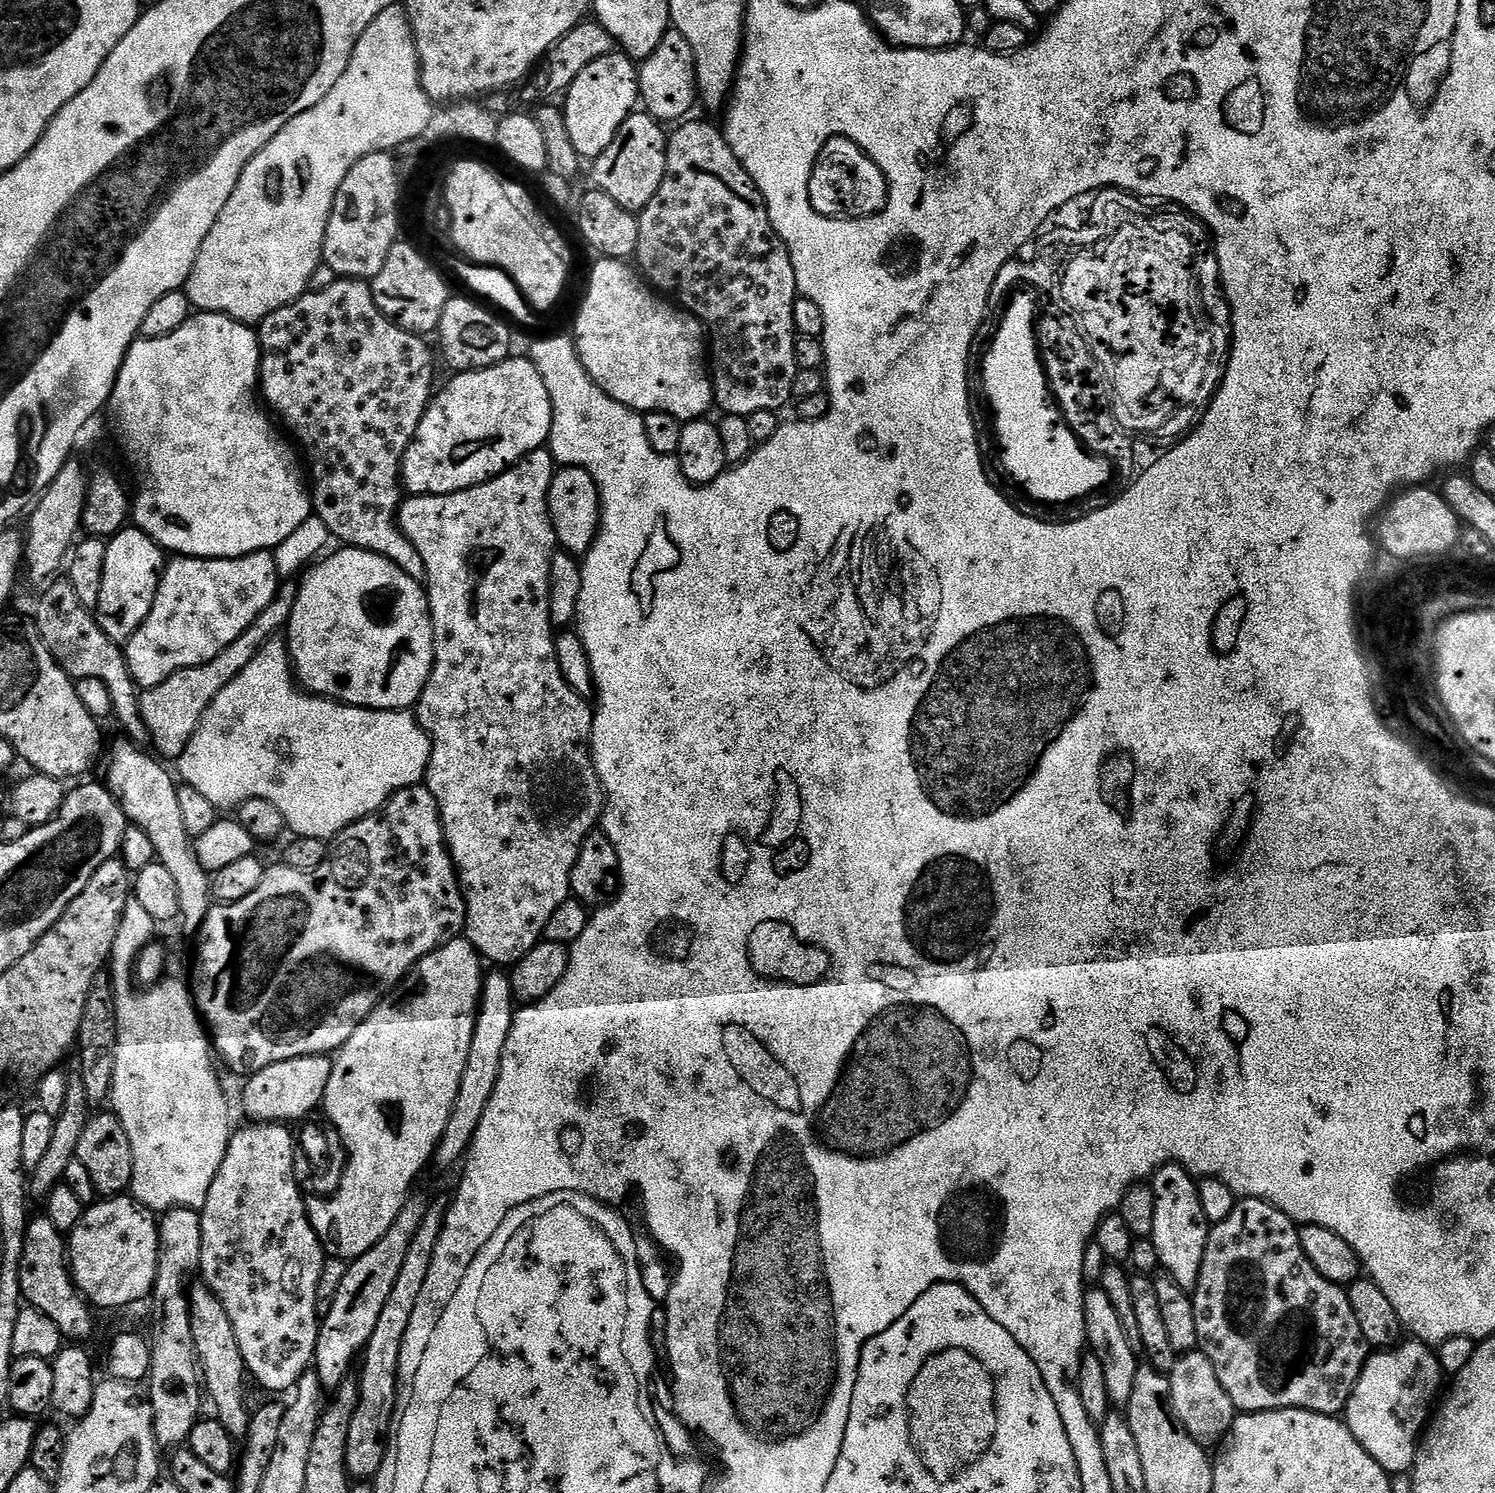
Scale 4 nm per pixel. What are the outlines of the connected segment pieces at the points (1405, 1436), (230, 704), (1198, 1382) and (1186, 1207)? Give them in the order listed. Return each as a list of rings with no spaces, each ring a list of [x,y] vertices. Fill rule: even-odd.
[[[1401,1342],[1394,1348],[1380,1350],[1369,1355],[1368,1361],[1364,1363],[1362,1374],[1350,1394],[1348,1407],[1342,1413],[1348,1429],[1354,1434],[1358,1443],[1364,1447],[1366,1454],[1370,1454],[1370,1458],[1374,1458],[1374,1462],[1378,1462],[1378,1466],[1382,1466],[1382,1470],[1389,1474],[1404,1471],[1407,1473],[1415,1465],[1422,1433],[1425,1431],[1426,1425],[1433,1415],[1434,1405],[1441,1395],[1442,1371],[1437,1353],[1429,1345],[1419,1342],[1411,1343]]]
[[[273,638],[266,642],[266,646],[262,646],[262,650],[258,650],[258,654],[254,654],[254,662],[250,662],[250,666],[246,666],[246,670],[242,670],[242,674],[238,674],[238,678],[234,678],[234,682],[230,682],[226,686],[222,686],[222,690],[218,690],[214,702],[210,702],[206,714],[202,714],[186,750],[181,754],[178,767],[180,767],[181,776],[179,779],[185,784],[194,786],[194,790],[198,790],[198,794],[210,798],[210,802],[214,802],[214,806],[218,810],[232,807],[235,809],[237,806],[245,804],[250,798],[262,798],[266,802],[271,802],[273,806],[278,806],[278,814],[282,814],[289,833],[328,842],[339,837],[340,833],[345,832],[350,825],[357,824],[358,821],[377,812],[395,792],[401,792],[404,788],[417,787],[427,777],[431,753],[432,739],[421,728],[419,720],[411,711],[387,712],[373,708],[355,708],[349,704],[340,704],[336,700],[329,700],[327,696],[314,696],[307,690],[301,690],[294,683],[292,662],[288,659],[287,643],[283,639]]]
[[[1199,1350],[1185,1352],[1177,1359],[1174,1370],[1167,1373],[1167,1377],[1176,1417],[1182,1422],[1185,1430],[1199,1444],[1219,1445],[1232,1429],[1232,1422],[1238,1415],[1238,1409],[1230,1402],[1230,1394],[1222,1390],[1222,1382],[1218,1382],[1218,1374],[1214,1374],[1210,1358],[1206,1358],[1206,1354]]]
[[[1163,1164],[1150,1177],[1150,1183],[1154,1190],[1154,1230],[1150,1238],[1154,1242],[1154,1250],[1158,1250],[1160,1268],[1174,1278],[1178,1286],[1195,1289],[1210,1231],[1206,1214],[1202,1214],[1202,1202],[1198,1202],[1197,1181],[1184,1165]]]

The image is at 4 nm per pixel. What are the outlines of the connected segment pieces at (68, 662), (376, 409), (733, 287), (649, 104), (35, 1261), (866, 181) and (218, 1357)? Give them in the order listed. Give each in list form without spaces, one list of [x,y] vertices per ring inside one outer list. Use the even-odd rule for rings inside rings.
[[[67,578],[53,579],[44,590],[36,604],[36,616],[34,615],[34,623],[42,642],[62,666],[64,673],[73,680],[98,678],[98,682],[103,682],[106,690],[110,690],[112,716],[120,723],[120,728],[124,731],[121,733],[137,746],[147,745],[150,737],[146,724],[142,722],[140,692],[132,680],[128,663],[124,661],[124,648],[117,641],[111,640],[102,626],[98,626],[95,615],[86,606],[82,606],[82,602],[78,602],[78,594]]]
[[[337,278],[324,288],[309,290],[294,302],[282,306],[282,310],[274,310],[258,325],[258,339],[260,341],[260,383],[259,391],[262,400],[273,413],[284,419],[283,427],[296,435],[295,443],[302,449],[306,457],[307,467],[310,469],[310,495],[314,514],[329,528],[331,535],[336,540],[340,539],[341,545],[349,548],[366,548],[368,551],[394,562],[410,578],[423,581],[426,577],[426,562],[422,562],[422,554],[414,550],[414,546],[406,538],[406,534],[398,527],[398,513],[402,503],[402,481],[400,478],[400,464],[404,460],[406,450],[414,438],[414,434],[420,425],[420,419],[426,414],[428,404],[434,395],[432,379],[436,376],[436,364],[432,361],[432,352],[423,335],[408,332],[400,328],[382,310],[378,310],[378,302],[374,302],[372,285],[367,280],[345,280]]]
[[[692,120],[681,123],[680,128],[668,137],[668,149],[666,150],[666,174],[662,178],[662,186],[658,186],[658,194],[650,198],[650,206],[646,206],[638,214],[638,246],[636,247],[635,263],[640,263],[639,271],[643,279],[657,293],[671,298],[685,312],[700,319],[707,335],[710,337],[710,375],[712,378],[712,394],[714,404],[721,413],[729,416],[749,416],[758,414],[758,410],[779,413],[780,407],[787,400],[793,399],[794,378],[797,374],[796,359],[794,358],[794,346],[796,345],[796,327],[794,326],[794,302],[798,298],[796,279],[794,278],[794,266],[790,262],[788,248],[782,242],[782,238],[774,230],[770,222],[770,214],[766,210],[766,202],[758,190],[758,186],[746,174],[742,162],[730,150],[723,131],[704,120]]]
[[[669,30],[662,38],[662,42],[658,42],[658,50],[654,50],[654,54],[650,54],[650,58],[646,58],[639,65],[638,71],[640,73],[639,103],[649,116],[661,122],[669,122],[668,120],[680,122],[689,115],[687,112],[692,107],[697,107],[694,50],[690,50],[690,42],[686,42],[686,38],[682,38],[680,32]]]
[[[47,1214],[33,1215],[28,1221],[26,1246],[22,1250],[20,1267],[20,1294],[31,1307],[36,1308],[54,1326],[58,1326],[61,1337],[72,1342],[84,1342],[92,1332],[92,1312],[83,1296],[76,1290],[68,1262],[68,1246],[65,1233],[50,1222]],[[92,1311],[92,1312],[91,1312]]]
[[[836,137],[824,144],[812,168],[808,197],[822,216],[859,218],[883,211],[888,204],[888,183],[873,160],[850,139]]]
[[[196,1283],[189,1287],[186,1295],[190,1312],[190,1334],[194,1334],[194,1350],[202,1373],[202,1384],[206,1389],[207,1399],[209,1396],[216,1407],[215,1419],[220,1420],[222,1426],[226,1426],[233,1438],[243,1438],[248,1429],[250,1412],[249,1409],[244,1409],[246,1369],[242,1350],[238,1346],[238,1338],[234,1338],[234,1326],[230,1326],[230,1314],[226,1314],[226,1306],[218,1302],[207,1284]]]

